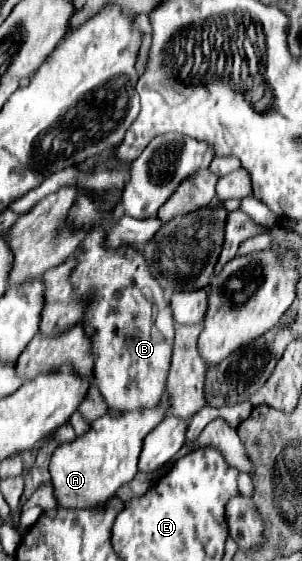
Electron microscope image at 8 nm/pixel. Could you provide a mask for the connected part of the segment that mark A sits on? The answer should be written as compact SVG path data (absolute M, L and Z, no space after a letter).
M168 399L156 409L140 411L110 411L92 421L86 435L60 445L50 461L50 475L54 487L54 499L58 509L88 509L98 501L110 499L122 485L130 483L138 473L136 463L144 437L162 421L168 411Z

